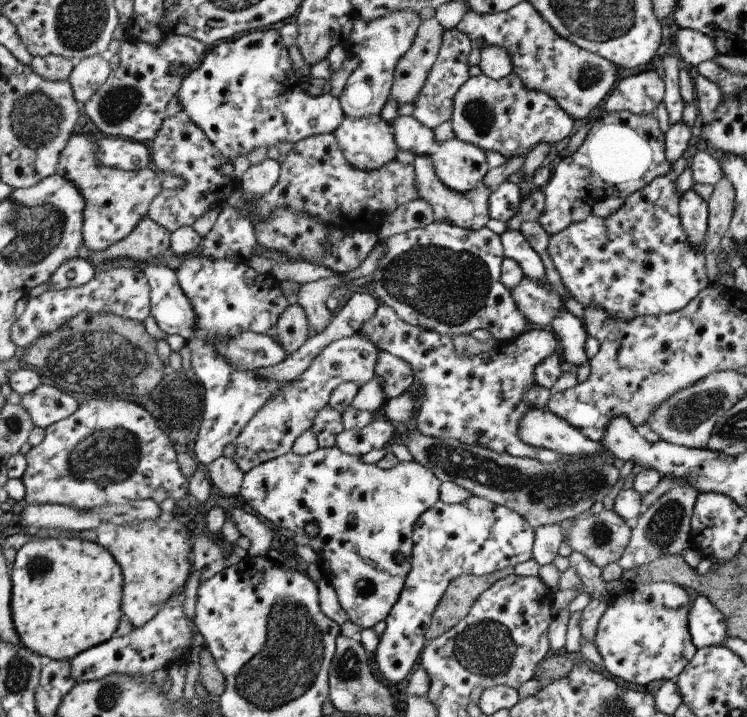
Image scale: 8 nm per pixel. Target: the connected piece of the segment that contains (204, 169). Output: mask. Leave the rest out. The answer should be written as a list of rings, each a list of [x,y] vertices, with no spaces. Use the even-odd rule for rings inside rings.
[[[181,110],[174,117],[167,117],[158,135],[150,147],[152,162],[157,170],[165,175],[179,178],[177,188],[162,188],[159,196],[153,200],[147,217],[163,225],[172,233],[182,226],[192,227],[197,220],[215,206],[225,206],[225,200],[236,191],[239,181],[221,172],[228,158],[211,142],[207,133],[187,114]]]

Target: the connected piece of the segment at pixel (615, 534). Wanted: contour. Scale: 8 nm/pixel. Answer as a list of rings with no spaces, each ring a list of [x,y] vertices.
[[[600,511],[596,515],[584,513],[575,519],[570,529],[564,532],[568,535],[568,544],[573,551],[582,552],[594,564],[596,571],[610,562],[619,562],[623,551],[629,546],[632,534],[630,523],[624,521],[615,511]]]

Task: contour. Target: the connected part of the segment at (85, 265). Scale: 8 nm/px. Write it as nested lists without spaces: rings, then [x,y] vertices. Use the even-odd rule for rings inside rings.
[[[77,256],[68,260],[55,271],[53,279],[50,280],[49,290],[60,291],[71,287],[80,287],[96,276],[97,268],[87,259]]]

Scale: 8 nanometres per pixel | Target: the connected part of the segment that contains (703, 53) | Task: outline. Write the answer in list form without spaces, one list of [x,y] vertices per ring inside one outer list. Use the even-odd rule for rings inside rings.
[[[678,28],[673,38],[672,42],[682,66],[691,70],[701,61],[708,61],[719,55],[714,50],[712,40],[693,29]]]

